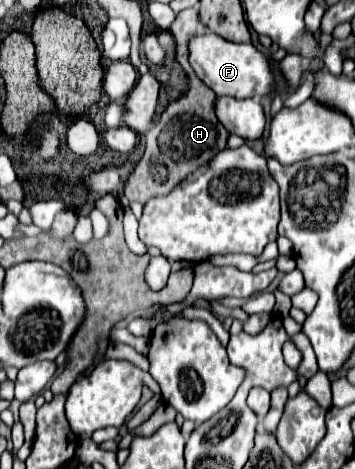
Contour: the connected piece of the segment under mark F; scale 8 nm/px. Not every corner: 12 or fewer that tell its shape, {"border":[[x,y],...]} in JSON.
{"border":[[214,33],[188,41],[194,73],[216,95],[264,97],[270,61]]}

